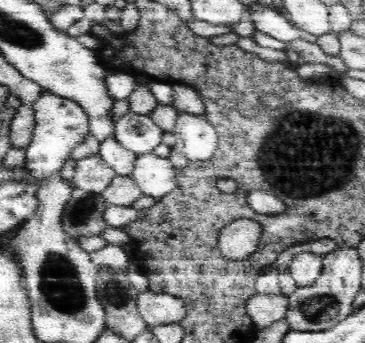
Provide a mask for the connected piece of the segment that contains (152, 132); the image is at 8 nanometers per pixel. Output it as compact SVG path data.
M129 112L119 118L114 126L114 137L137 156L151 152L161 144L163 130L153 122L150 115Z

